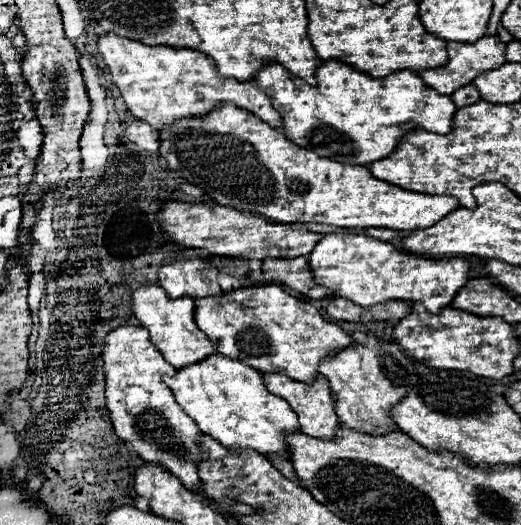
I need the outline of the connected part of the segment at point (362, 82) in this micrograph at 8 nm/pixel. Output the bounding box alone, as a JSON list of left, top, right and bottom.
[254,60,456,166]

